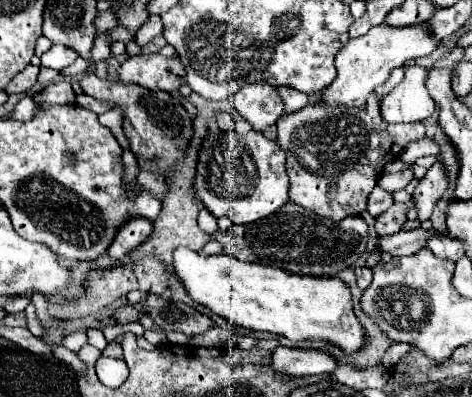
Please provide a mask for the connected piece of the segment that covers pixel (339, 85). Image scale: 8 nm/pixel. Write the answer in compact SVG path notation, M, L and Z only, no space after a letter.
M425 24L421 26L405 26L405 28L393 28L393 26L373 26L365 36L351 38L347 46L339 50L335 56L335 68L337 68L337 78L327 86L321 94L319 100L325 102L327 106L347 106L347 108L361 108L369 94L375 90L375 86L383 84L391 70L397 66L403 66L411 58L427 56L437 48L439 40L431 38L427 34Z

